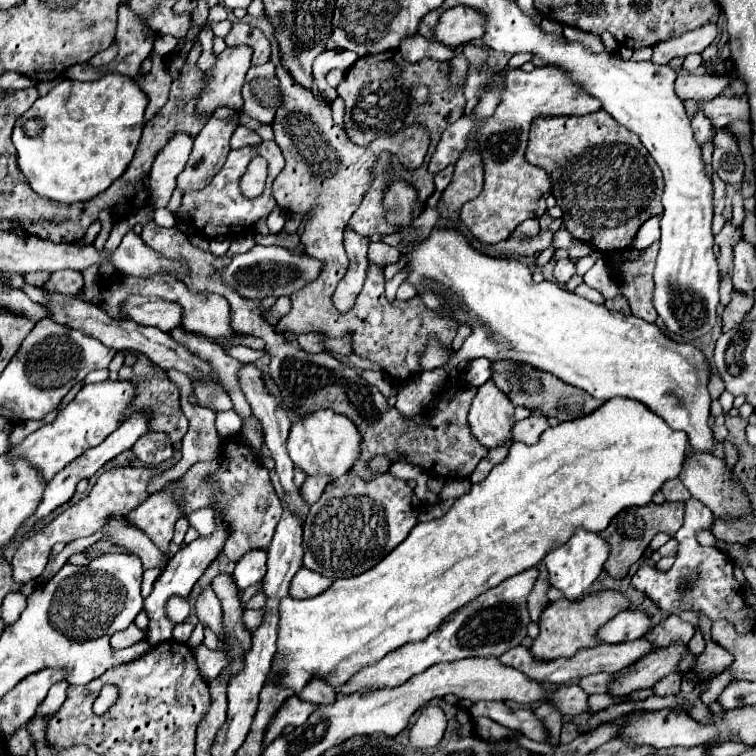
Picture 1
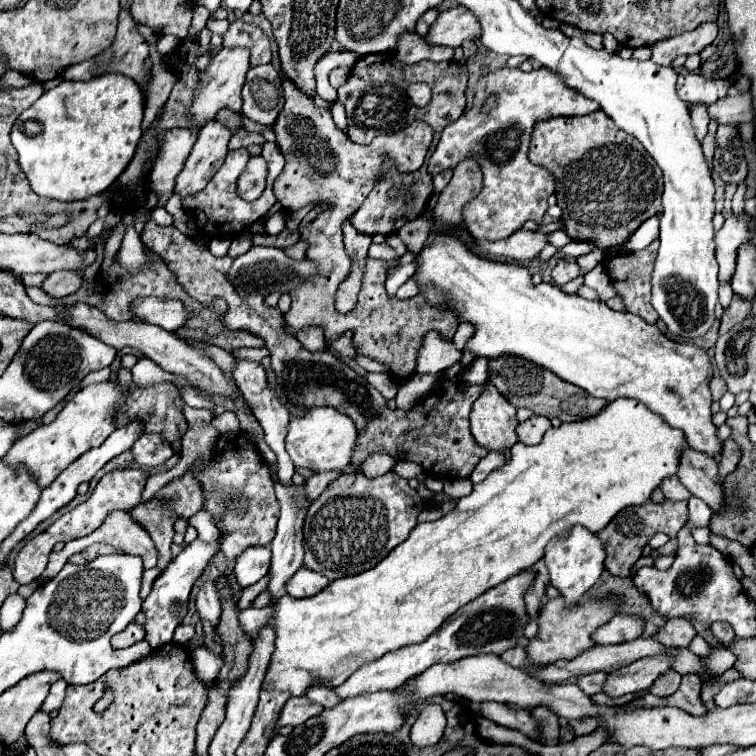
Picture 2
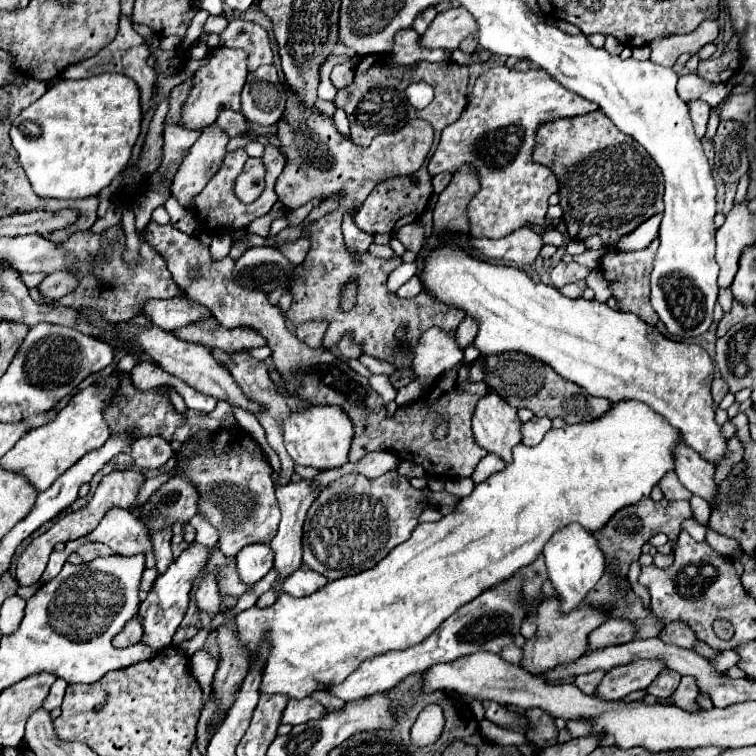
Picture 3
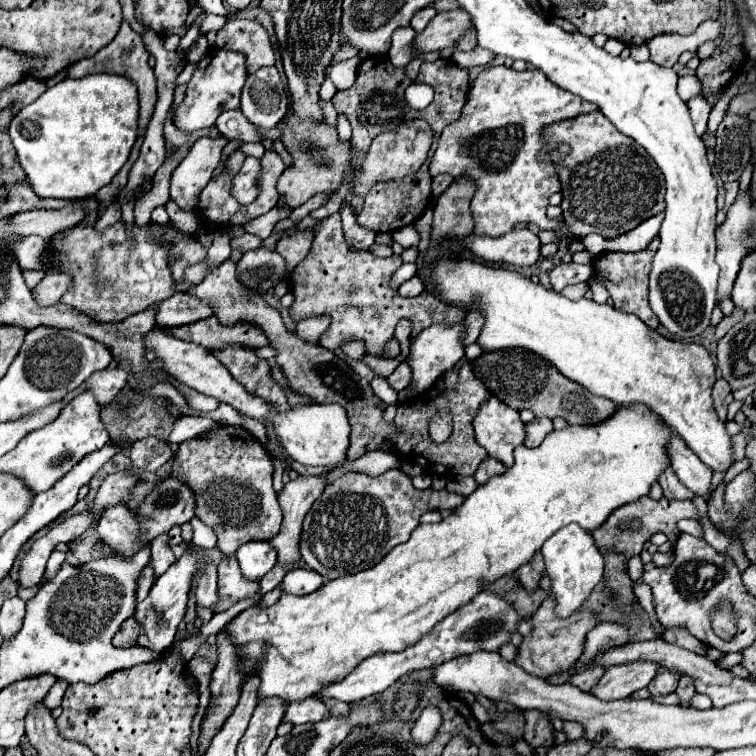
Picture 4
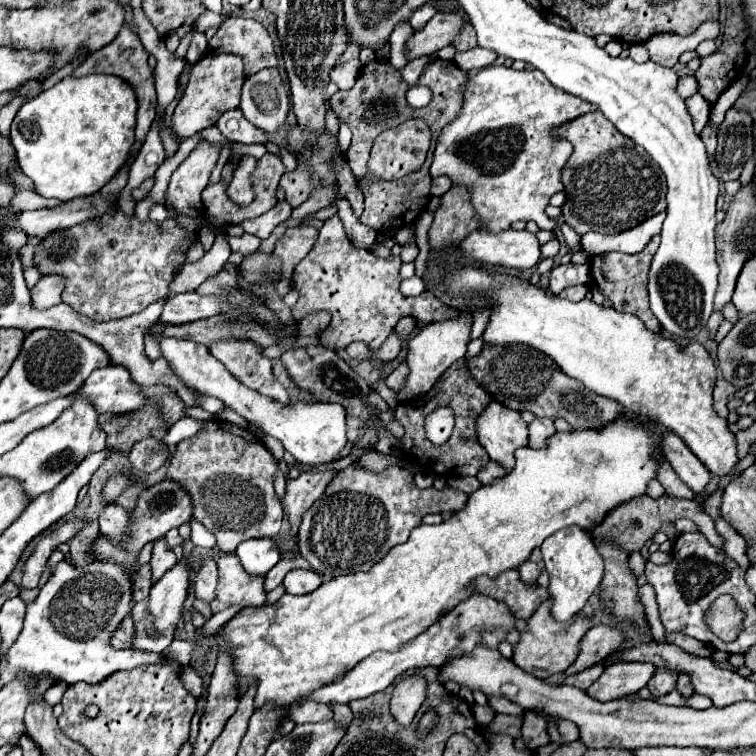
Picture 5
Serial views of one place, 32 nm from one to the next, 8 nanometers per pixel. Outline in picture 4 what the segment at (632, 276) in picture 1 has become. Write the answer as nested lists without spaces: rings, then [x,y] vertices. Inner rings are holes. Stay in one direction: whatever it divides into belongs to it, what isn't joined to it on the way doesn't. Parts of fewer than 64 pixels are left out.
[[[656,236],[642,252],[636,252],[636,254],[608,252],[608,254],[600,254],[600,256],[594,258],[594,276],[608,290],[610,298],[614,300],[614,308],[622,310],[622,312],[636,314],[652,330],[658,328],[658,320],[650,312],[650,306],[648,306],[648,272],[650,272],[650,266],[652,266],[652,258],[658,250],[658,244],[660,244],[660,238]]]

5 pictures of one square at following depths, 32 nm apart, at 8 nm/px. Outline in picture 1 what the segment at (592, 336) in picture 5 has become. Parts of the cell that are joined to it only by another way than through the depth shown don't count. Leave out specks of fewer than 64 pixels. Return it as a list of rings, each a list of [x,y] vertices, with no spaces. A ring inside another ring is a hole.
[[[434,228],[430,236],[420,242],[420,246],[414,248],[408,242],[404,242],[404,246],[406,254],[410,256],[408,264],[412,266],[412,272],[406,282],[412,282],[416,286],[418,296],[422,296],[424,304],[440,314],[452,316],[458,324],[468,324],[472,328],[472,334],[464,342],[462,350],[456,352],[448,368],[440,368],[440,372],[420,372],[398,390],[396,408],[404,414],[404,418],[418,416],[420,410],[424,410],[426,404],[432,400],[432,396],[440,392],[448,378],[448,372],[456,368],[462,360],[474,360],[480,356],[486,356],[488,360],[508,358],[532,364],[534,368],[540,368],[544,372],[552,372],[560,380],[586,390],[598,400],[610,400],[616,396],[634,398],[646,404],[658,416],[664,416],[664,420],[674,430],[684,430],[694,450],[714,450],[716,440],[708,424],[712,402],[708,394],[708,378],[712,368],[704,352],[698,350],[694,344],[678,344],[666,338],[656,324],[644,322],[642,318],[636,318],[632,314],[626,316],[608,310],[604,304],[594,304],[586,298],[576,296],[574,292],[562,290],[556,282],[544,280],[540,284],[534,284],[526,264],[516,258],[490,258],[486,254],[480,254],[458,230]]]

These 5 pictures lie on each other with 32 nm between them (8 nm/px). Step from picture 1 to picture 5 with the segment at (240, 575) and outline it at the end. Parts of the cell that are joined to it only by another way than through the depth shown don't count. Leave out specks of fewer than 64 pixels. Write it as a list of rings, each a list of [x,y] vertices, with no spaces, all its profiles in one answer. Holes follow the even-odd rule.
[[[252,538],[238,544],[236,556],[248,574],[266,574],[278,564],[280,548],[274,538]]]

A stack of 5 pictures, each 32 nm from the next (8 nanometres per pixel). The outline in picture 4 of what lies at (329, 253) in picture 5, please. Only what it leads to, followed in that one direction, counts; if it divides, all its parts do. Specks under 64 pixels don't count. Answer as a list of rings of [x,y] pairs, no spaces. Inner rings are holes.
[[[332,214],[326,220],[320,222],[320,226],[316,226],[316,240],[312,244],[312,250],[308,252],[308,256],[294,268],[292,272],[292,292],[296,294],[296,302],[290,306],[290,316],[294,318],[294,322],[300,322],[304,318],[310,316],[330,316],[330,328],[328,332],[322,336],[322,346],[328,350],[336,350],[338,346],[342,346],[344,342],[350,340],[360,340],[366,344],[368,354],[372,356],[380,356],[380,352],[384,350],[384,344],[394,336],[394,328],[396,322],[402,318],[412,320],[412,336],[416,336],[418,332],[422,332],[424,328],[428,328],[430,324],[440,324],[440,322],[460,322],[464,320],[466,312],[462,308],[456,306],[448,306],[444,304],[440,298],[436,298],[432,292],[424,290],[420,296],[416,298],[402,298],[398,294],[398,290],[390,288],[390,280],[392,274],[400,268],[402,258],[400,256],[390,256],[390,258],[376,258],[374,254],[370,254],[368,250],[352,250],[346,240],[344,240],[344,232],[342,232],[342,222],[340,222],[340,214]]]

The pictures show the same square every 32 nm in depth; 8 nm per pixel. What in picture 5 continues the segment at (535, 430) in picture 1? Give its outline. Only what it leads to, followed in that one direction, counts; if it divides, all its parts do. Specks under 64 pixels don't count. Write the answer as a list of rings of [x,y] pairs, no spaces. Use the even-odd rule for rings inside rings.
[[[536,418],[528,426],[528,432],[530,432],[530,448],[544,448],[548,438],[552,438],[556,434],[556,428],[550,418],[544,418],[544,420]]]

